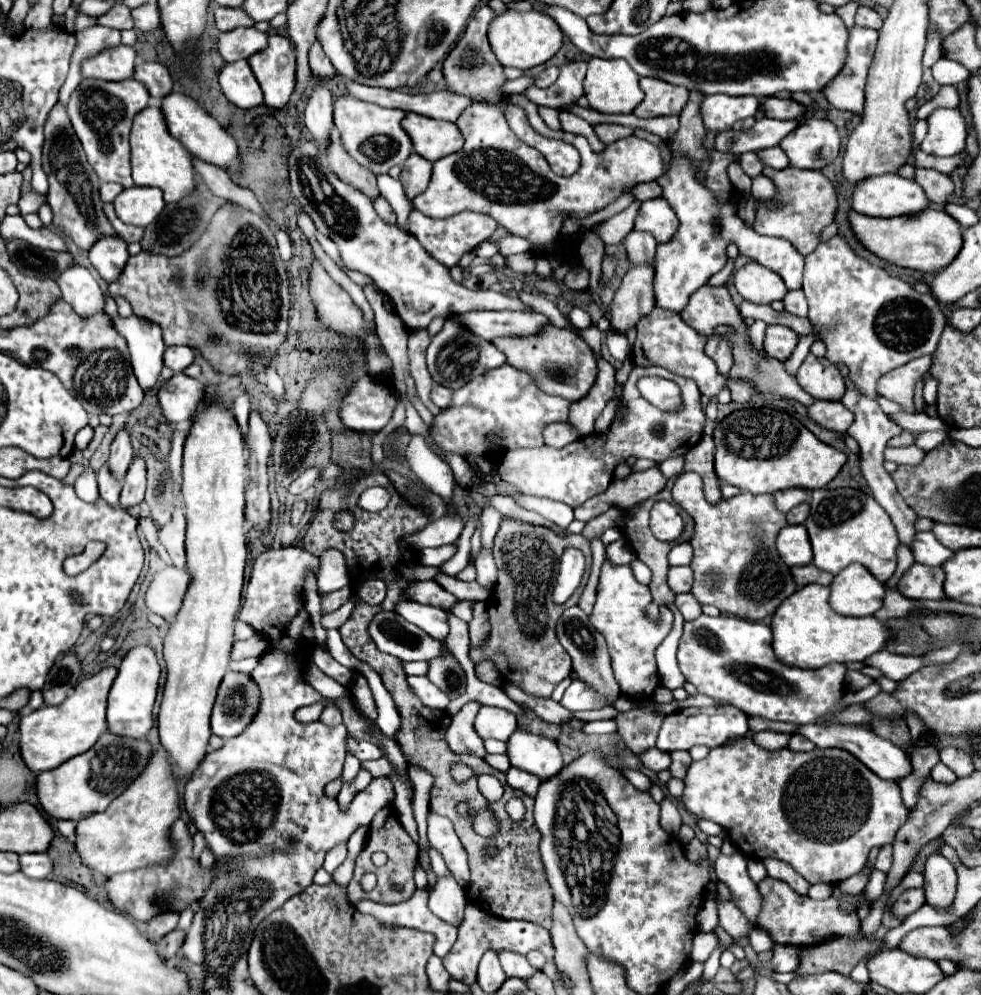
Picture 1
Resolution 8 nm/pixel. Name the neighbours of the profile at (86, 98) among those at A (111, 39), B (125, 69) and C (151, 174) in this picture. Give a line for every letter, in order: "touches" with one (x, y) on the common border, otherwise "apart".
A: touches (73, 90)
B: touches (106, 80)
C: touches (129, 143)

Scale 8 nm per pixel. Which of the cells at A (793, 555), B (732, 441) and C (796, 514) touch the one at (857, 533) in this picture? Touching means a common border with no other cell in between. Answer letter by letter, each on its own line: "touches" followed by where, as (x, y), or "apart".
A: touches (810, 541)
B: touches (817, 488)
C: touches (809, 512)

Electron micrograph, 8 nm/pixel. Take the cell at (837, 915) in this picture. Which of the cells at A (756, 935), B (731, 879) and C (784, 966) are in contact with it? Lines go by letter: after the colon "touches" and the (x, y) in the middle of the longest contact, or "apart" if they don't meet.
A: touches (766, 932)
B: touches (760, 904)
C: touches (787, 944)

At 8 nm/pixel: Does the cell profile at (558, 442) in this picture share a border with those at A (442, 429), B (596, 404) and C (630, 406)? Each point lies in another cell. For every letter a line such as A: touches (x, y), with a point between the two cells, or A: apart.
A: touches (549, 424)
B: touches (574, 428)
C: touches (563, 446)

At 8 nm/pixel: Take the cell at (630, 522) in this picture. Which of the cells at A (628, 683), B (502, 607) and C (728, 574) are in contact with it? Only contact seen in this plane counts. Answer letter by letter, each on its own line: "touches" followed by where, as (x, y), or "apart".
A: touches (650, 603)
B: touches (585, 538)
C: touches (671, 489)

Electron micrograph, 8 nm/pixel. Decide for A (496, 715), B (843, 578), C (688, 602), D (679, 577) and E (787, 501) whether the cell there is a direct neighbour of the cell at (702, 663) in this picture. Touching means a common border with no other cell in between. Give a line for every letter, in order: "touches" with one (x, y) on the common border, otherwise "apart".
A: apart
B: apart
C: touches (694, 619)
D: apart
E: apart

